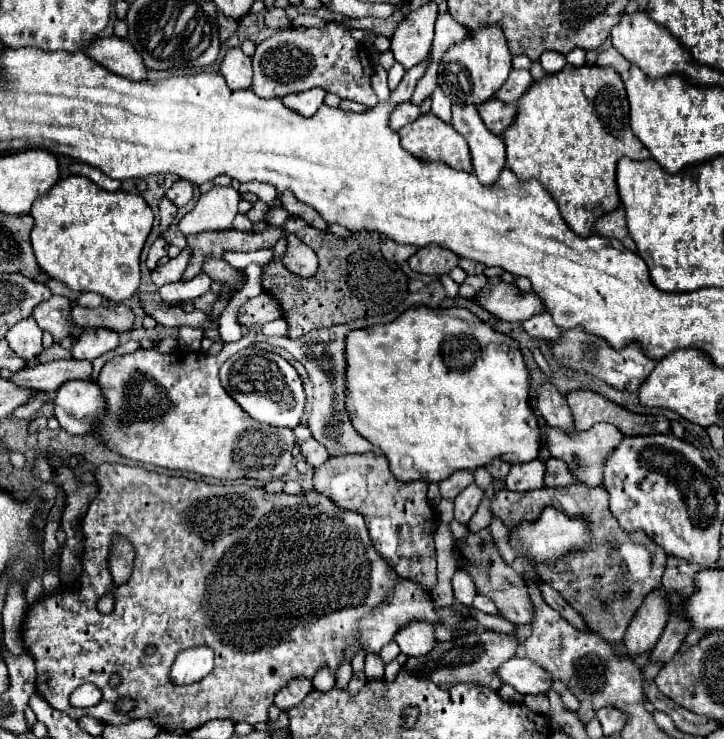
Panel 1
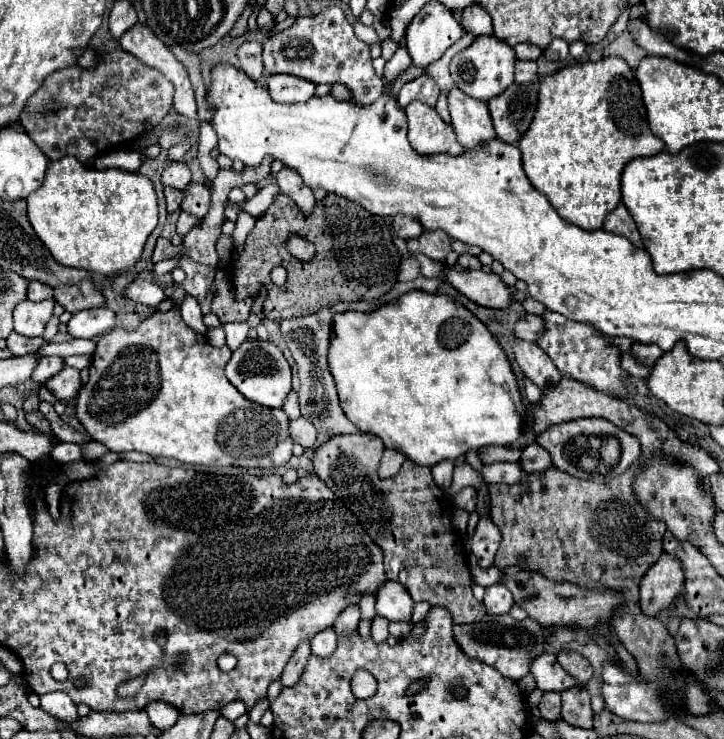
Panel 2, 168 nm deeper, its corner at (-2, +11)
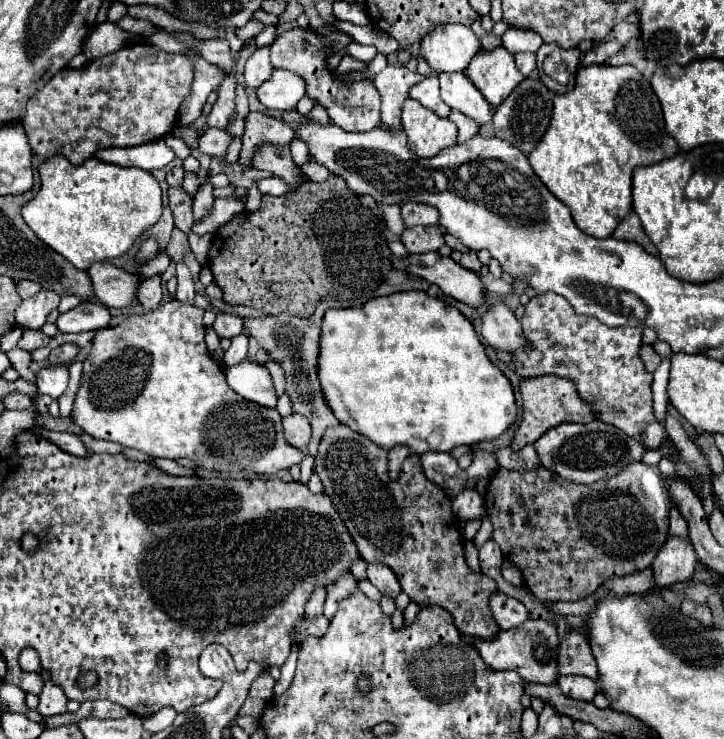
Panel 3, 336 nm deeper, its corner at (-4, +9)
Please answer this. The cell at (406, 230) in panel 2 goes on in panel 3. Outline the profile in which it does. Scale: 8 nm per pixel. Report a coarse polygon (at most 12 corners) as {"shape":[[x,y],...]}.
{"shape":[[407,204],[401,208],[405,228],[435,226],[433,206]]}

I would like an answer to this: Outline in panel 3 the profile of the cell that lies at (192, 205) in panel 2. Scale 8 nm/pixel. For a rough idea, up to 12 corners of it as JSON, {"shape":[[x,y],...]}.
{"shape":[[191,172],[185,174],[183,190],[195,198],[199,192],[199,180]]}

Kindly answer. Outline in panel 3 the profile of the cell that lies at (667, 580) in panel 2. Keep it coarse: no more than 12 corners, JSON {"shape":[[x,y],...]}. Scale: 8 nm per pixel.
{"shape":[[667,538],[653,562],[657,586],[691,580],[697,554]]}

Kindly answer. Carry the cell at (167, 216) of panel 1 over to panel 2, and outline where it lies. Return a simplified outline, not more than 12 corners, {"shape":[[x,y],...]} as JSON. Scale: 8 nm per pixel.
{"shape":[[165,188],[167,212],[181,208],[183,192]]}

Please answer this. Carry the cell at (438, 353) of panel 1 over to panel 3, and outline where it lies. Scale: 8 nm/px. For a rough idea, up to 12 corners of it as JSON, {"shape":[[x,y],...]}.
{"shape":[[425,292],[323,318],[341,424],[451,452],[517,418],[475,326]]}

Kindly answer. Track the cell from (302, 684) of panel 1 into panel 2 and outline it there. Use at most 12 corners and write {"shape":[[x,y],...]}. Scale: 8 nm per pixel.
{"shape":[[303,640],[281,676],[283,686],[295,686],[311,656],[311,642]]}

